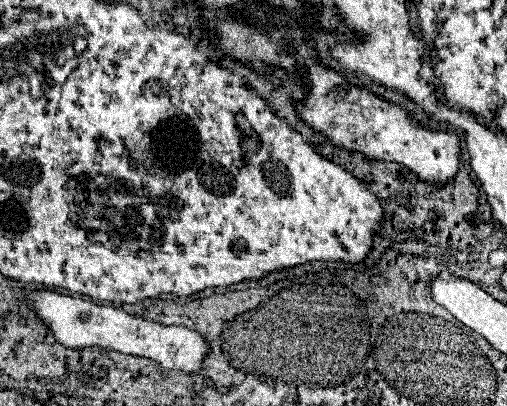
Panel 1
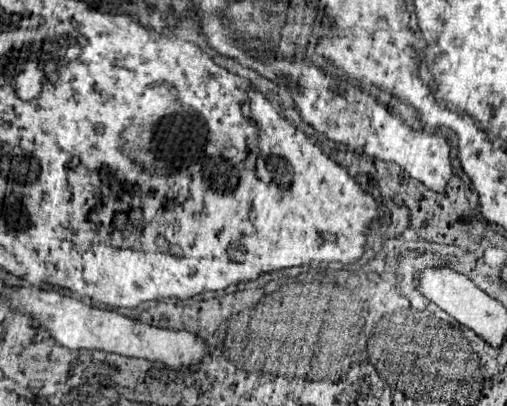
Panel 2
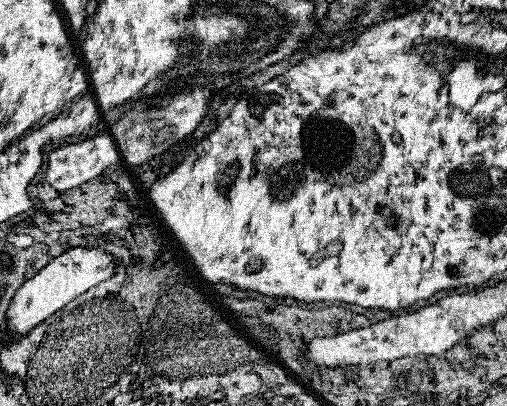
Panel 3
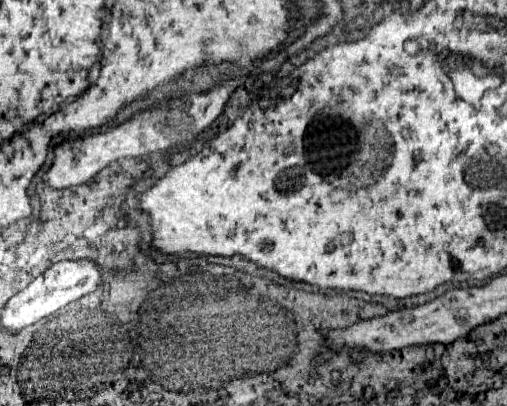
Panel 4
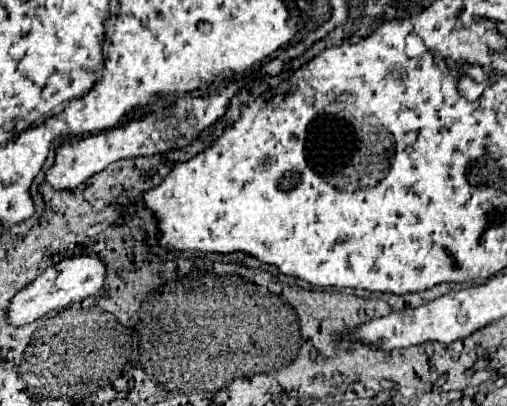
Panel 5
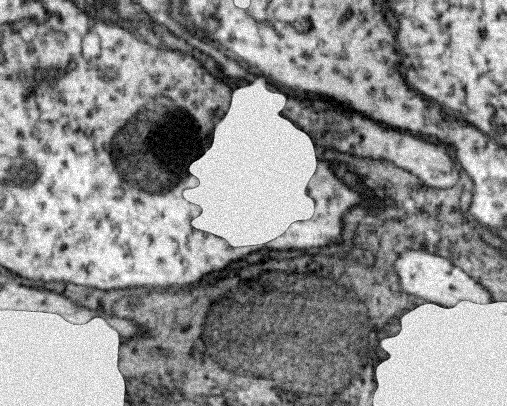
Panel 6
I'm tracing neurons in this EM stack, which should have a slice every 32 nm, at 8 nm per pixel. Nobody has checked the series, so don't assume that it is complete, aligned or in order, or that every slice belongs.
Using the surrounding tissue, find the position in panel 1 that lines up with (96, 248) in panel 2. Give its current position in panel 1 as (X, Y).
(94, 247)

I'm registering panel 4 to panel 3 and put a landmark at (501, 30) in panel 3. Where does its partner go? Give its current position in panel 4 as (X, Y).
(494, 32)

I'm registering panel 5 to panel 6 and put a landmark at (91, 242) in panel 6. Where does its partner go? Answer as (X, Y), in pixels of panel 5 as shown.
(415, 242)

